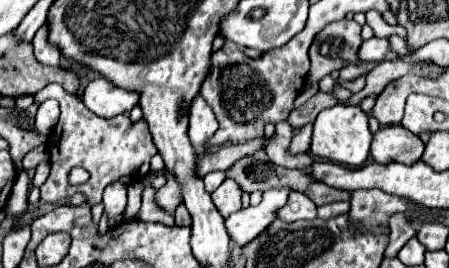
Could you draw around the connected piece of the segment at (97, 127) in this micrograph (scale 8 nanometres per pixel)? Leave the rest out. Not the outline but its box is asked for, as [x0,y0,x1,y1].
[35,84,157,206]

